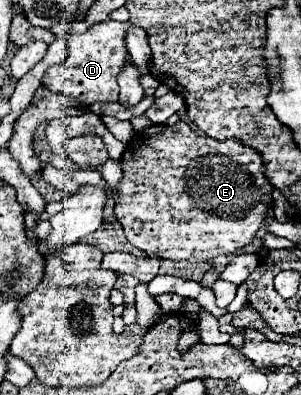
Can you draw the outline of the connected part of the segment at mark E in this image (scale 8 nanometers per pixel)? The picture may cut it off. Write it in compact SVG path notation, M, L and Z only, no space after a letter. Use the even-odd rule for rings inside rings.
M178 121L174 127L166 125L152 125L144 129L142 133L134 133L134 137L126 143L126 151L120 157L122 165L122 179L118 181L118 201L116 201L116 219L126 231L126 239L146 255L158 255L166 259L184 259L190 263L198 261L212 261L218 255L230 255L238 253L242 247L250 245L252 239L256 237L258 229L266 223L270 207L272 207L272 183L268 183L268 177L264 177L264 159L258 151L252 151L252 147L244 147L238 139L226 139L226 141L216 141L206 135L198 135L190 129L186 121Z

